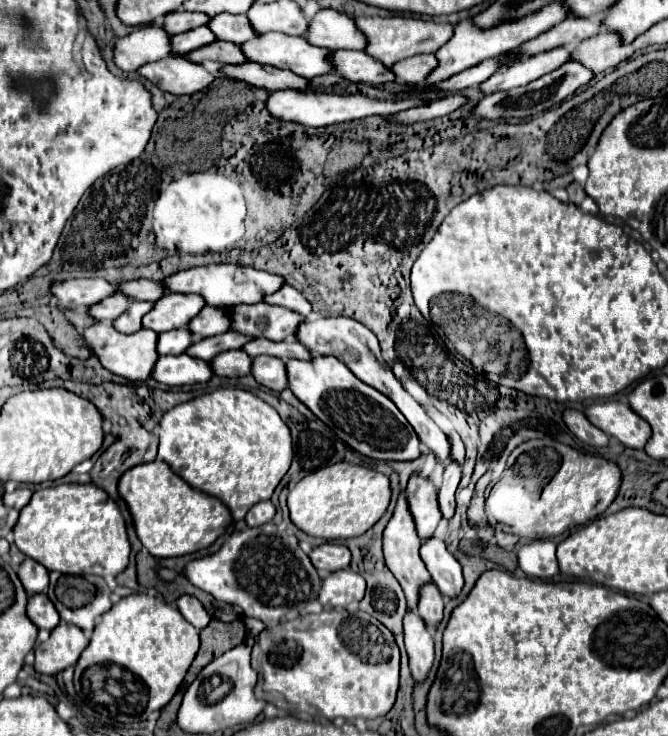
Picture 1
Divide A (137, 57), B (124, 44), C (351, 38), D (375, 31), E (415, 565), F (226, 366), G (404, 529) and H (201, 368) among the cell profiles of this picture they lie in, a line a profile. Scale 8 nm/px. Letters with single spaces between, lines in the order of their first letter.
A B
C
D
E G
F
H

